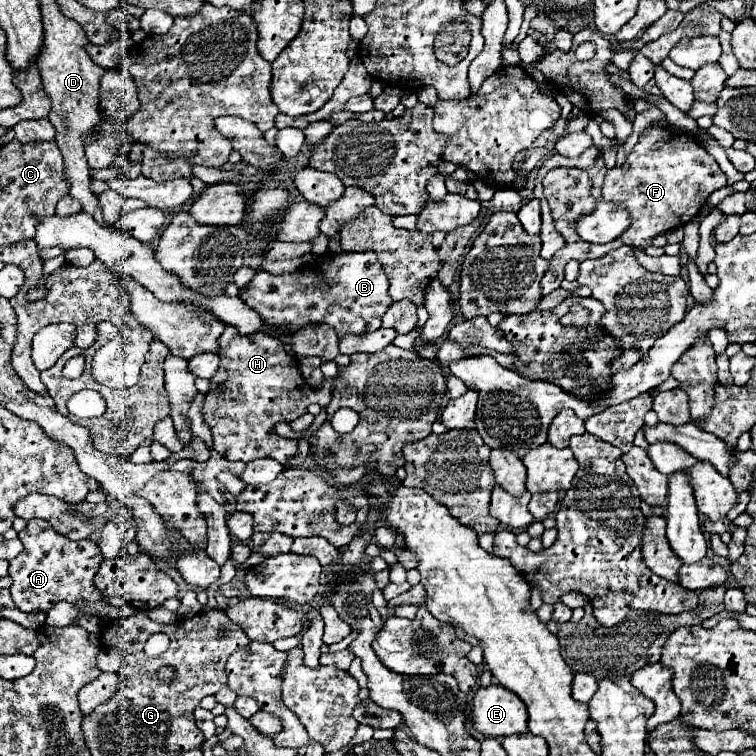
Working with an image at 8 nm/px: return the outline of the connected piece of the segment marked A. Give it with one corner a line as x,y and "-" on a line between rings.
44,519
28,521
26,529
18,533
24,551
10,561
10,577
14,585
10,587
12,599
22,611
48,611
58,601
76,603
80,599
100,601
100,591
94,587
92,579
100,567
102,555
100,547
90,539
70,541
58,535
50,523

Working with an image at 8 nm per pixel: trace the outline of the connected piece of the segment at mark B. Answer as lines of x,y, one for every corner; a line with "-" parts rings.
356,251
342,255
320,255
288,275
270,275
258,271
254,279
240,289
240,299
256,309
270,325
304,327
308,323
326,323
338,337
346,333
376,331
382,315
392,305
388,295
388,275
380,267
374,251

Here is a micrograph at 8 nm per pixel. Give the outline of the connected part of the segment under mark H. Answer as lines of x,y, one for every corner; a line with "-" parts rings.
226,327
220,337
220,369
210,381
210,391
204,401
204,417
212,429
214,449
228,461
250,463
260,457
272,457
282,467
298,453
298,441
276,435
274,425
280,421
294,421
306,413
310,403
320,401
322,389
312,389
300,373
294,355
284,351
278,337
256,333
250,337
238,335
236,329

